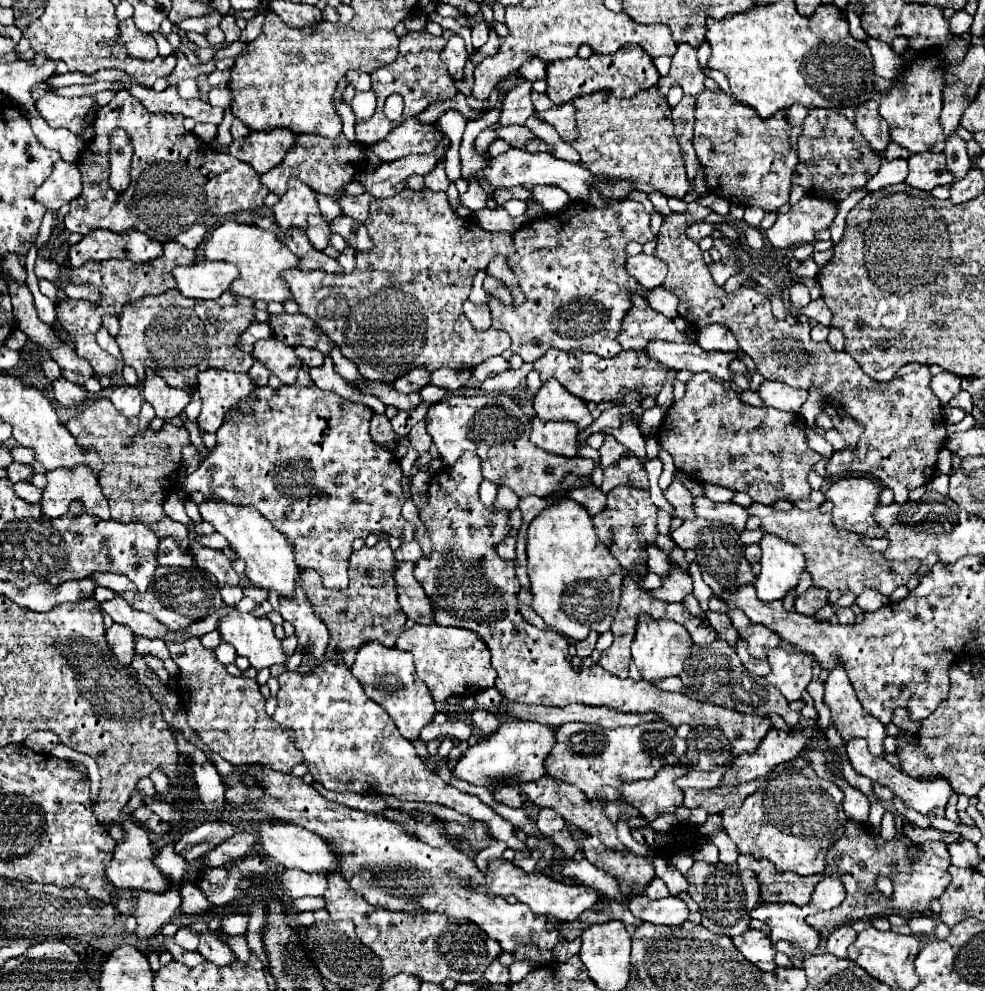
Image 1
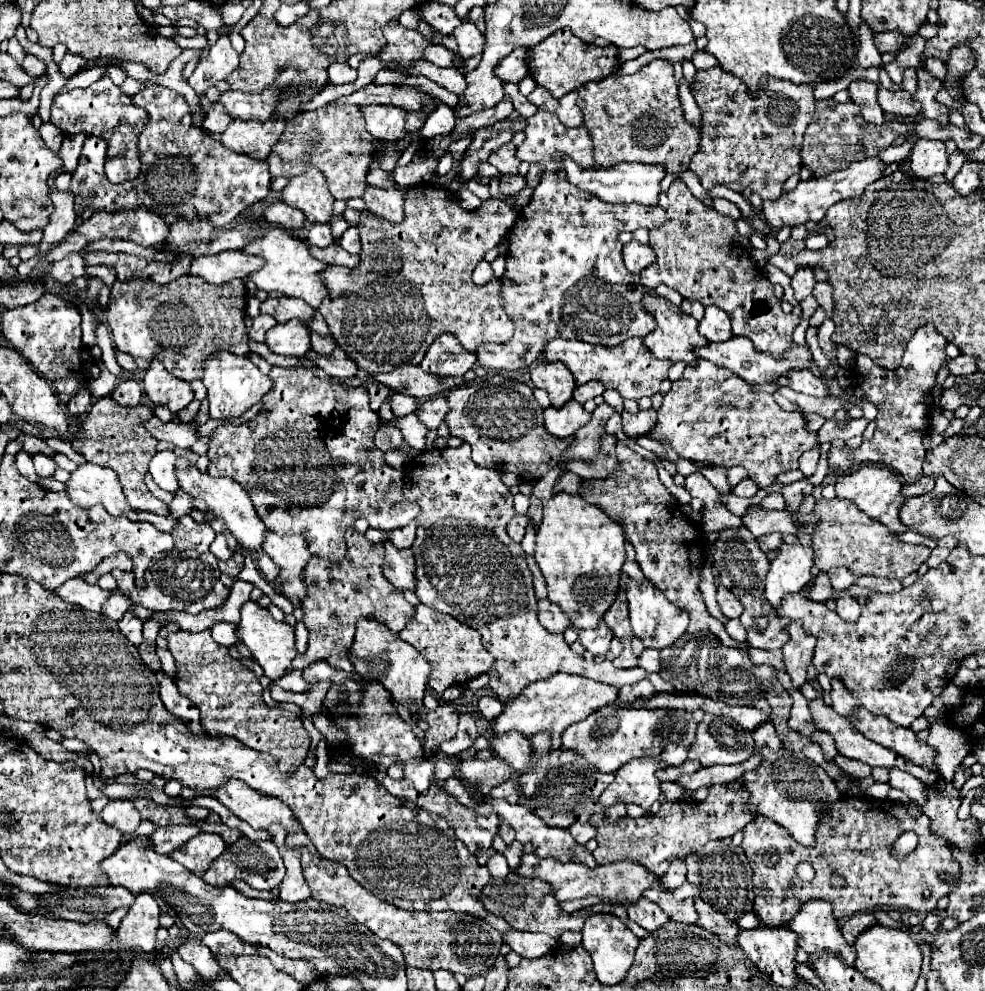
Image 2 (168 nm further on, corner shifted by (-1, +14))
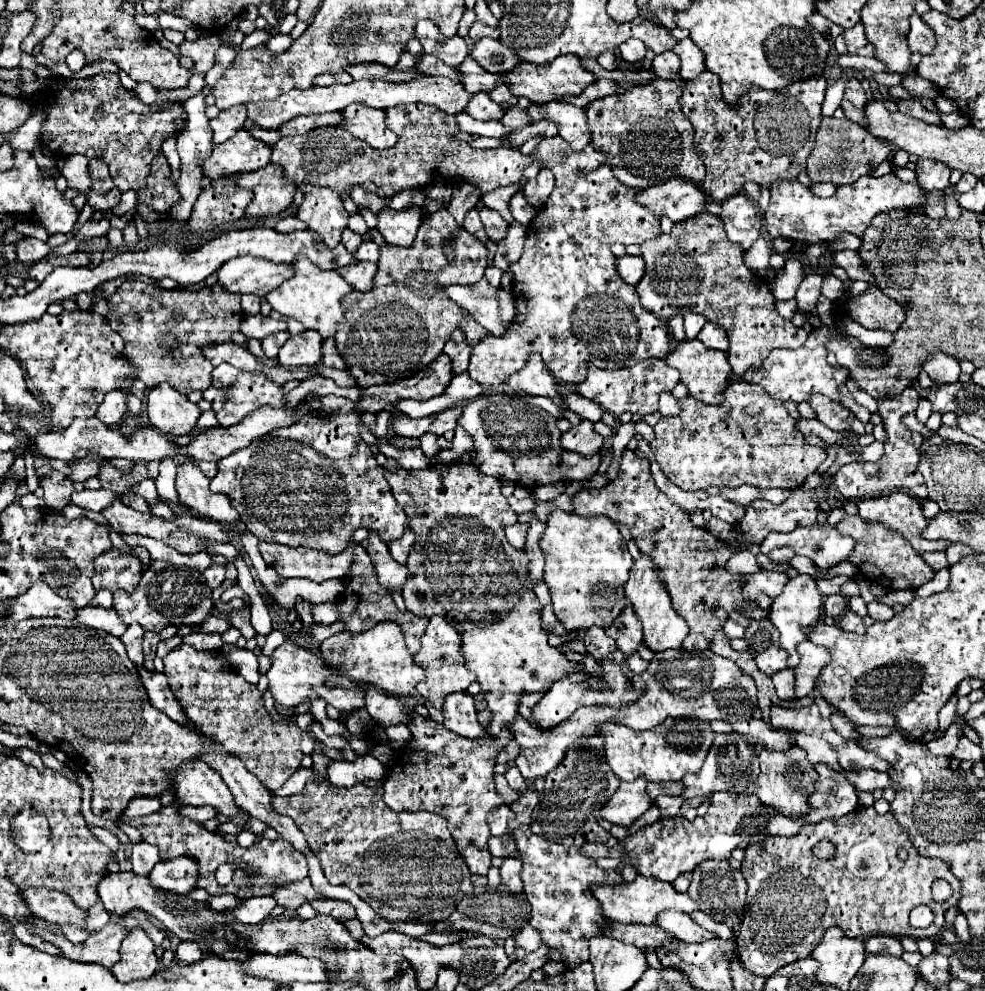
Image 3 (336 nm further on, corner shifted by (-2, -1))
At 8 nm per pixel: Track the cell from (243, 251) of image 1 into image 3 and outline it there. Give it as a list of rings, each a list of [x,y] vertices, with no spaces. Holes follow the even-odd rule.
[[[301,257],[295,265],[295,277],[283,281],[279,285],[279,289],[271,291],[267,295],[267,301],[271,303],[271,307],[275,311],[279,311],[283,317],[293,317],[299,323],[303,323],[305,329],[315,329],[321,333],[323,339],[333,337],[337,331],[337,325],[343,321],[343,309],[341,309],[341,301],[347,293],[353,291],[351,285],[347,285],[347,281],[337,275],[337,271],[325,271],[319,269],[317,265],[313,265],[307,257]]]

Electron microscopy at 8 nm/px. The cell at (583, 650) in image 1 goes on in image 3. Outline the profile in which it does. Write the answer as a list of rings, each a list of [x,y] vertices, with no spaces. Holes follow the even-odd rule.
[[[591,627],[591,629],[585,633],[583,641],[585,641],[585,647],[587,647],[589,655],[593,655],[597,661],[603,661],[603,659],[607,659],[607,657],[611,657],[615,663],[625,661],[623,653],[617,649],[615,641],[613,641],[601,627]]]

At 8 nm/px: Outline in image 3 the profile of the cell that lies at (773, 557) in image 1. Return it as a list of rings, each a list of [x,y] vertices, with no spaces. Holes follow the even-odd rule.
[[[797,575],[793,579],[789,579],[787,587],[783,589],[783,593],[779,597],[773,599],[771,603],[771,613],[769,613],[769,619],[771,623],[777,627],[777,631],[781,633],[781,647],[787,651],[789,659],[787,659],[787,667],[789,669],[795,669],[799,665],[799,653],[797,653],[797,645],[807,639],[805,635],[805,627],[815,627],[815,623],[819,623],[819,617],[821,617],[821,603],[823,603],[823,597],[817,589],[817,583],[815,579],[811,579],[809,575]]]

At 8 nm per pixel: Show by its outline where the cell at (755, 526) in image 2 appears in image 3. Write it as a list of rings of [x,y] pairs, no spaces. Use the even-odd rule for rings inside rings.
[[[811,525],[799,527],[791,533],[771,533],[761,543],[761,553],[769,553],[775,547],[791,547],[797,555],[809,557],[819,569],[829,571],[831,567],[847,561],[855,547],[851,537],[841,535],[831,525]]]

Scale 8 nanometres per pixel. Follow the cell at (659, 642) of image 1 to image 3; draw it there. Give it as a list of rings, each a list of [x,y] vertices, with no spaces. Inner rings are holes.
[[[641,553],[641,557],[633,561],[629,581],[625,583],[625,595],[633,603],[635,613],[643,623],[643,639],[651,651],[659,653],[665,649],[679,649],[681,647],[683,639],[689,633],[689,627],[687,627],[685,619],[673,609],[671,597],[669,597],[667,589],[663,587],[663,581],[657,575],[657,567],[649,555]]]

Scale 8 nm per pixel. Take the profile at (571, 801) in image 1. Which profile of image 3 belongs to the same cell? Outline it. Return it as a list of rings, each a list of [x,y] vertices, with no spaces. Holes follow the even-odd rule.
[[[455,693],[445,699],[443,705],[443,725],[453,733],[469,739],[483,737],[483,727],[477,721],[475,701],[469,693]]]

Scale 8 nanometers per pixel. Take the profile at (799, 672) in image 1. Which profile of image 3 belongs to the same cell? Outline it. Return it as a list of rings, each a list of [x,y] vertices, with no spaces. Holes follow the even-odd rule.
[[[811,641],[799,643],[797,651],[801,655],[801,663],[795,667],[795,679],[797,679],[795,695],[801,699],[813,691],[813,685],[817,675],[821,673],[821,667],[827,665],[827,651]]]

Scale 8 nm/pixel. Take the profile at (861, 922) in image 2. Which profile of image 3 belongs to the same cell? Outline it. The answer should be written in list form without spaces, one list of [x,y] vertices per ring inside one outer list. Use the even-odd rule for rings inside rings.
[[[883,935],[869,937],[865,941],[865,949],[867,949],[867,953],[887,953],[887,955],[895,955],[895,957],[903,955],[901,941],[895,937],[883,937]]]

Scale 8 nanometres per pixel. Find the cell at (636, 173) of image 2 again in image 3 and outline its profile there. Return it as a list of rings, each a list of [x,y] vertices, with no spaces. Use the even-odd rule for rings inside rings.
[[[675,177],[663,185],[653,185],[647,191],[639,191],[637,201],[649,211],[667,215],[673,223],[679,223],[703,213],[707,197],[699,185]]]

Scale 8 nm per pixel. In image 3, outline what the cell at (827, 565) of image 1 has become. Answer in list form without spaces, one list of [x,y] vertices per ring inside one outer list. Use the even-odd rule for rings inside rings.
[[[847,515],[837,525],[837,529],[841,535],[849,535],[855,539],[855,551],[849,561],[859,569],[859,573],[865,579],[887,583],[887,585],[881,585],[887,591],[897,591],[897,589],[915,591],[935,577],[935,571],[923,561],[923,557],[897,531],[891,531],[883,525],[865,523],[859,515]]]

